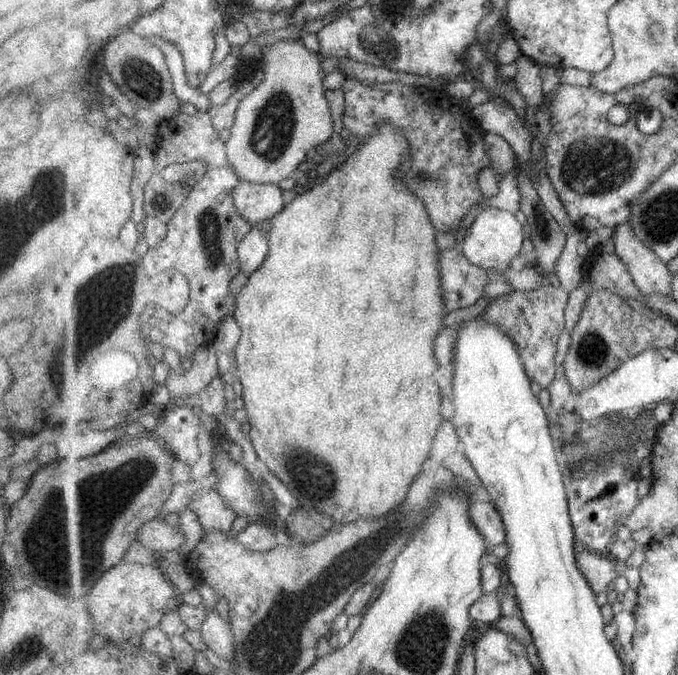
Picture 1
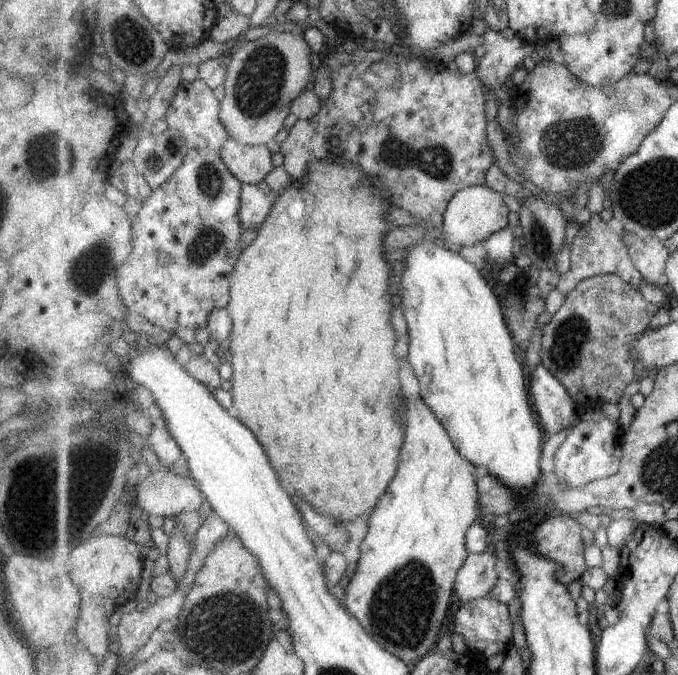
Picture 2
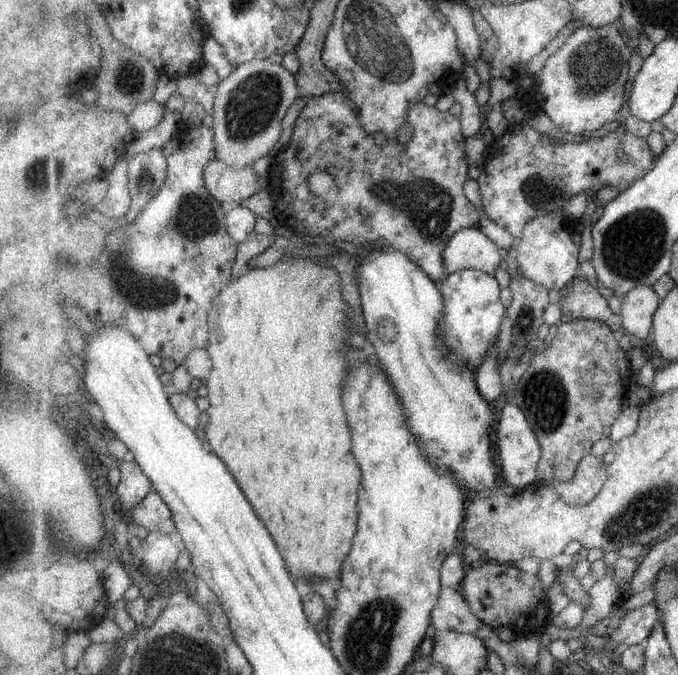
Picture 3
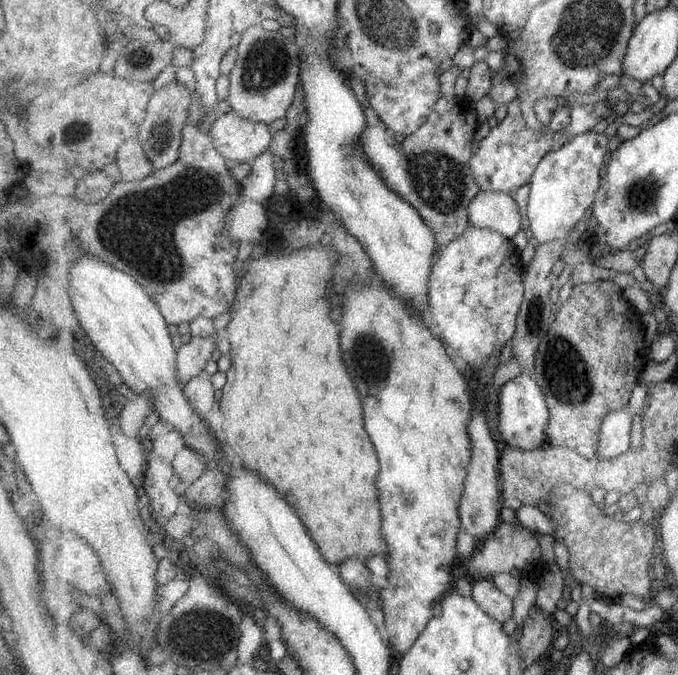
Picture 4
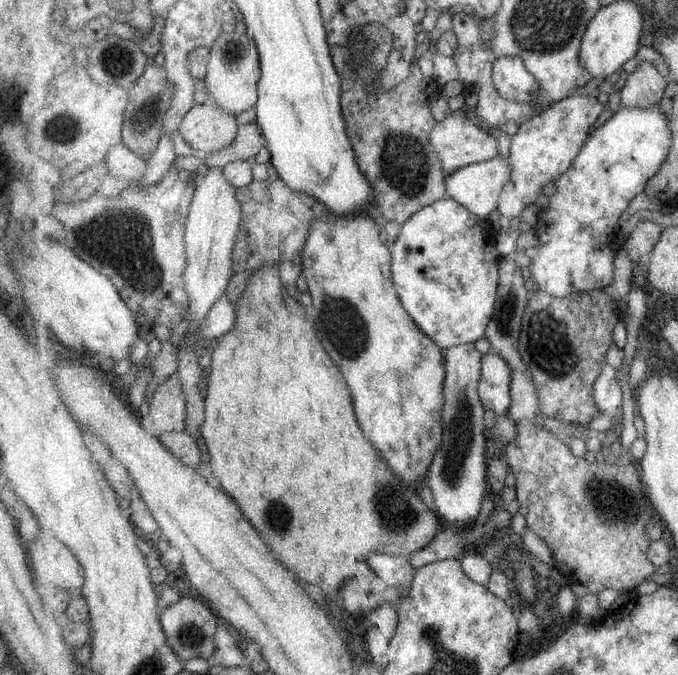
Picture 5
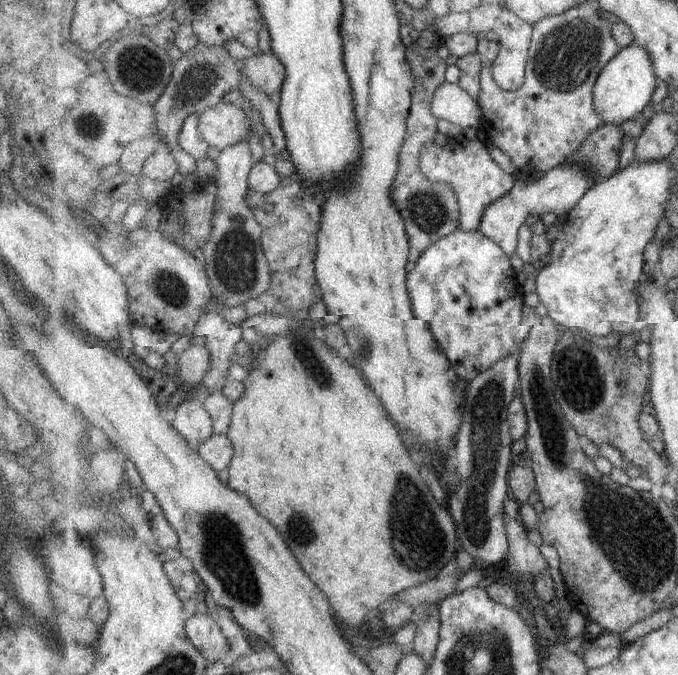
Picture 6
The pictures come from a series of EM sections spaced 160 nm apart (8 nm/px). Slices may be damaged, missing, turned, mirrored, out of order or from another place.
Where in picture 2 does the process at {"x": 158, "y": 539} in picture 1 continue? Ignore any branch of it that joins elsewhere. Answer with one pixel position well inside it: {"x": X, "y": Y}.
{"x": 167, "y": 494}

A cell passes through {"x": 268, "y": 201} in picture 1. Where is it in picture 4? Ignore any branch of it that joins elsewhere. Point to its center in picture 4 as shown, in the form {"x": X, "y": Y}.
{"x": 241, "y": 141}

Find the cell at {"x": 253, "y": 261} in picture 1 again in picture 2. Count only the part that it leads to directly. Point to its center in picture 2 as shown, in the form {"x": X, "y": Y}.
{"x": 255, "y": 208}

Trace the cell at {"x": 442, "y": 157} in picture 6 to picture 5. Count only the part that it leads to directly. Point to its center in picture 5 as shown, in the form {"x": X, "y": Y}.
{"x": 460, "y": 144}

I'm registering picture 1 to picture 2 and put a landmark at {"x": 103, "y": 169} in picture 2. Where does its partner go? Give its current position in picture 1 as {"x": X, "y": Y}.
{"x": 109, "y": 198}

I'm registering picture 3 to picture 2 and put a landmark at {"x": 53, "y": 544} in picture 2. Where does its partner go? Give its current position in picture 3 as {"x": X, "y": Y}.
{"x": 28, "y": 570}

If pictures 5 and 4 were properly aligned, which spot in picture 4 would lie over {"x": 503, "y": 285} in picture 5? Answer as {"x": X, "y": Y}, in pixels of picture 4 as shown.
{"x": 528, "y": 312}

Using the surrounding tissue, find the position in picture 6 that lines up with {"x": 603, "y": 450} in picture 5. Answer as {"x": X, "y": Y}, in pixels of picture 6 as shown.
{"x": 629, "y": 481}

